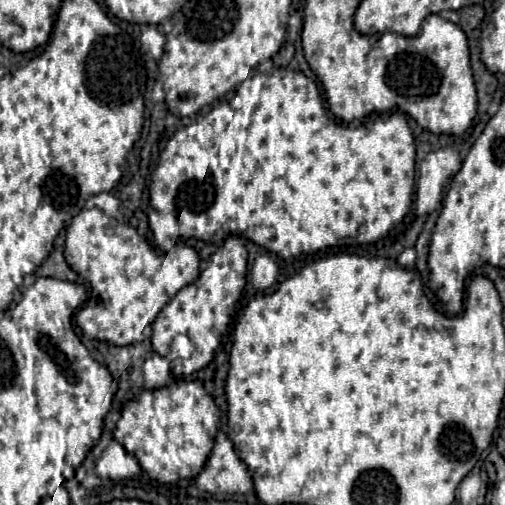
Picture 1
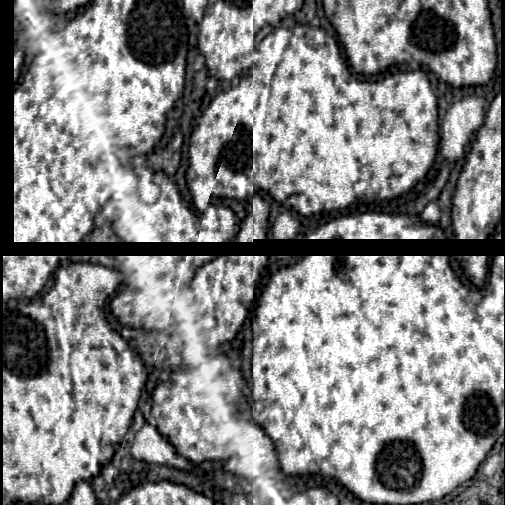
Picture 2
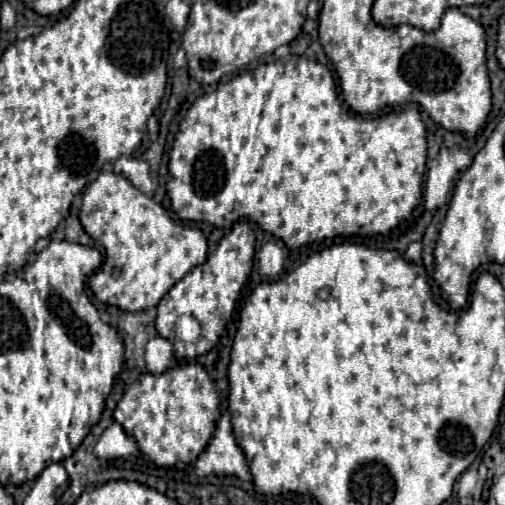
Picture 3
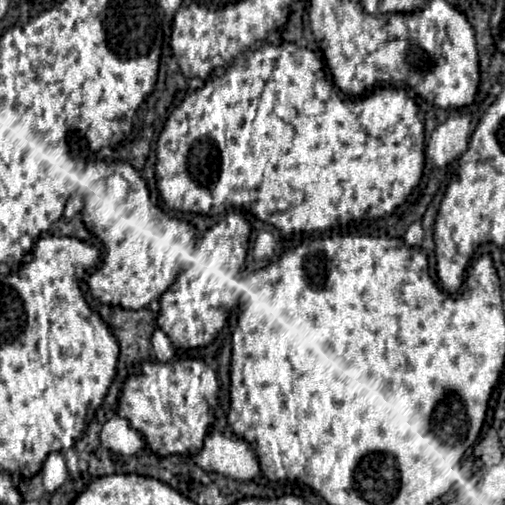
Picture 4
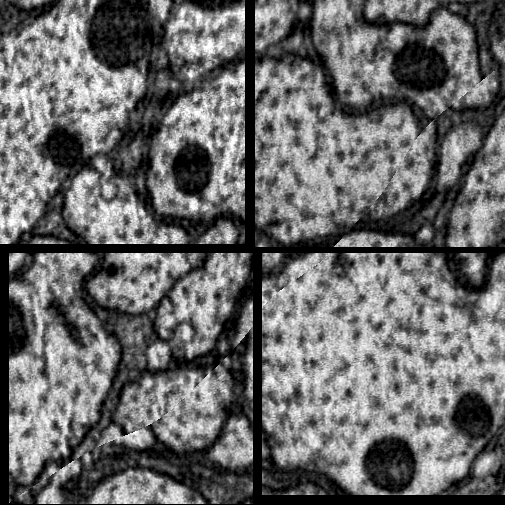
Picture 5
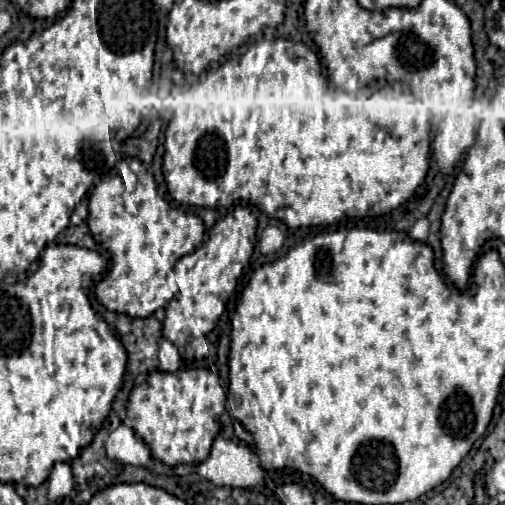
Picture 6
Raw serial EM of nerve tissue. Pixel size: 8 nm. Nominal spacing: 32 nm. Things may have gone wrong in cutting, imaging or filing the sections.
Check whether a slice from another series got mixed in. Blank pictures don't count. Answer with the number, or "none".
none

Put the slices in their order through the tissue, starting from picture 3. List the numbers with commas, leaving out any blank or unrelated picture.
3, 1, 5, 2, 6, 4

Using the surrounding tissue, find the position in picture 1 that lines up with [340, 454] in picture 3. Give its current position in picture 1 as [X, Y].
[342, 466]

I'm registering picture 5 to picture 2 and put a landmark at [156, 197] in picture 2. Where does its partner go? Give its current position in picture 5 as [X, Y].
[114, 195]

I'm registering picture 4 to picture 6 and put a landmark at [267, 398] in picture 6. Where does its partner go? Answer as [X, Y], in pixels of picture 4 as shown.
[268, 412]

